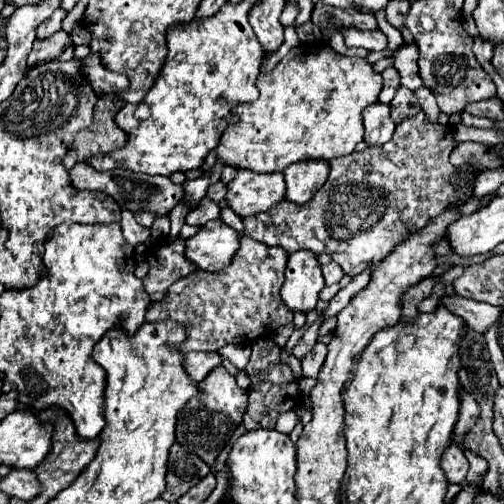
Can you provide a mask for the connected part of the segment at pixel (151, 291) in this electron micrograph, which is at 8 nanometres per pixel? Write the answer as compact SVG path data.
M165 239L149 247L147 253L149 273L143 277L143 287L151 297L151 301L163 299L167 287L171 287L175 279L181 279L183 275L195 271L195 265L185 259L183 247L185 247L183 239L175 239L171 243L167 243Z

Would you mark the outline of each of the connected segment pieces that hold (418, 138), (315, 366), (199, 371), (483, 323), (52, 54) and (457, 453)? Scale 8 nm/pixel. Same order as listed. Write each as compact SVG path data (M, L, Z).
M419 111L417 115L407 117L403 119L403 123L397 125L391 141L379 147L367 147L361 153L353 151L343 159L333 159L329 163L327 183L313 195L309 203L295 205L279 201L269 211L243 217L245 235L251 235L253 239L259 239L273 247L283 247L287 253L295 253L301 249L309 249L315 255L327 253L335 263L341 265L345 275L355 277L363 269L381 263L395 249L397 243L407 239L407 235L417 233L421 227L427 225L429 219L441 215L449 207L455 207L455 203L459 205L459 199L463 199L463 195L459 193L459 187L451 183L457 167L449 163L449 155L455 147L457 141L453 139L453 129L449 125L443 127L429 123L425 113Z
M317 343L303 359L301 359L301 373L303 377L313 377L319 373L321 365L323 365L323 359L327 355L327 345L323 343Z
M187 353L183 359L183 369L195 383L203 381L207 373L217 365L221 365L219 353Z
M451 291L439 299L439 305L447 307L453 315L461 317L473 331L479 331L479 333L485 333L487 327L497 323L499 315L503 311L503 309L487 305L487 303L479 303L479 301L473 301L473 299L463 299L463 297L459 297Z
M57 31L53 33L49 39L37 39L33 43L33 51L29 55L29 65L35 65L39 61L45 61L45 59L55 59L63 53L65 49L65 43L69 41L71 37L65 33L65 31Z
M451 443L447 447L447 451L441 455L439 465L445 471L445 477L449 479L449 483L461 483L469 469L469 461L467 461L463 449L455 443Z

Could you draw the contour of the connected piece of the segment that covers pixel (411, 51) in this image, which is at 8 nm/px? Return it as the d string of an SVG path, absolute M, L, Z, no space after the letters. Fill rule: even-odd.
M407 43L393 53L393 67L401 75L403 87L417 91L423 85L423 81L417 75L417 47L415 47L415 43Z

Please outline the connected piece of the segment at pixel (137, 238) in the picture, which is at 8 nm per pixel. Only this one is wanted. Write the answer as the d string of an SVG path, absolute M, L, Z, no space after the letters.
M121 209L121 229L123 229L123 237L135 247L135 245L139 245L139 243L145 243L147 239L149 239L149 229L147 227L141 227L137 221L135 221L135 217L133 217L133 213L131 211L127 211L127 209Z

